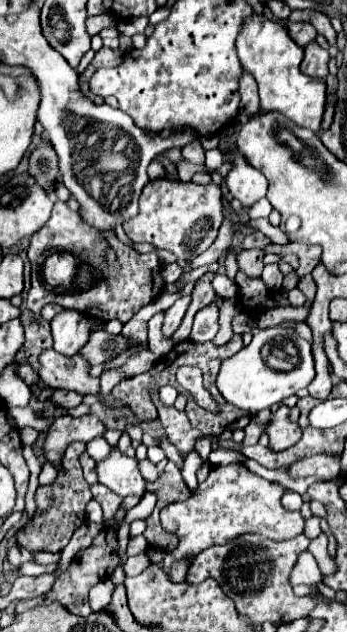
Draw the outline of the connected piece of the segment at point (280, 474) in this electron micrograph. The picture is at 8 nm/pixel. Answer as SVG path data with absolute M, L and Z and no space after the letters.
M245 461L245 465L253 471L253 473L257 473L257 475L261 475L261 477L265 477L265 479L269 479L269 481L277 481L277 483L281 483L283 487L287 487L287 489L291 489L291 479L289 479L289 475L287 475L287 469L283 467L283 469L277 469L277 471L269 471L269 469L265 469L265 467L261 467L261 465L257 465L255 461Z

